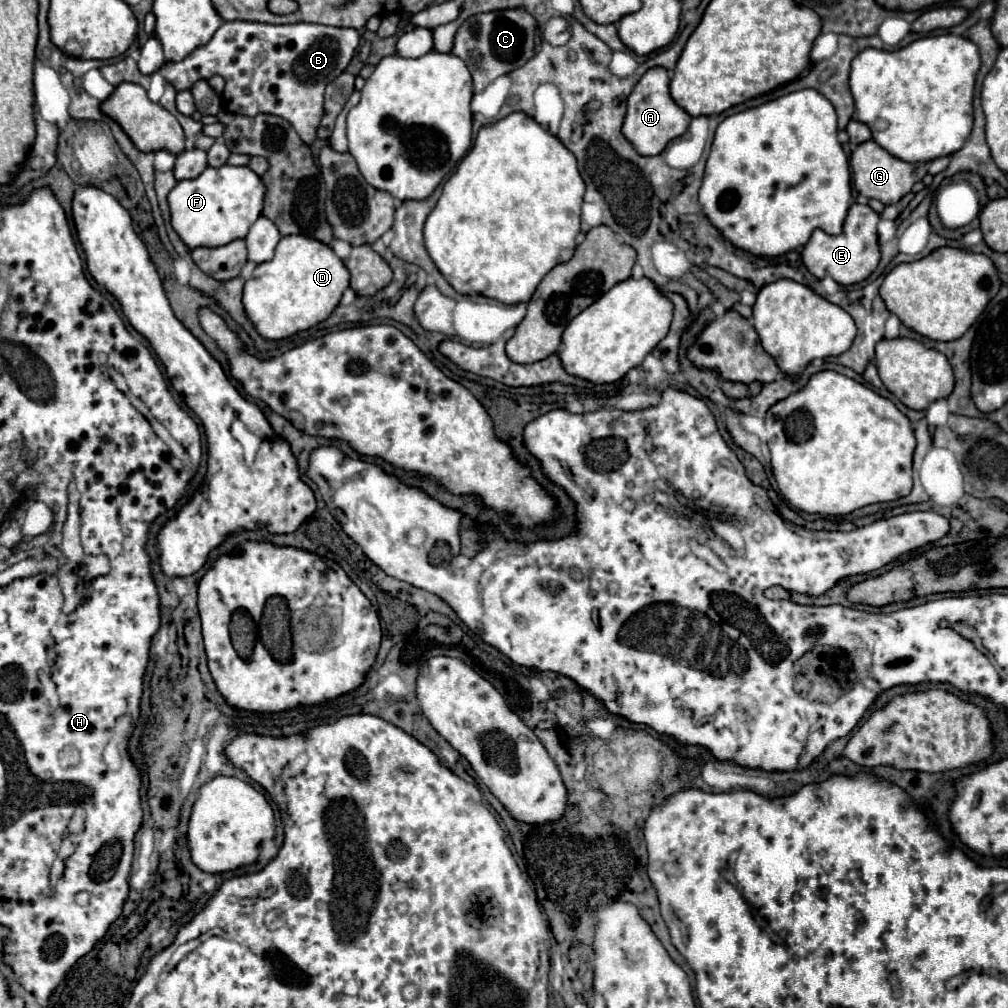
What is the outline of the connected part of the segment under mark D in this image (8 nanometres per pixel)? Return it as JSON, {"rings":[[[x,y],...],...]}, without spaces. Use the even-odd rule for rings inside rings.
{"rings":[[[287,235],[275,247],[275,257],[257,265],[253,277],[245,281],[243,305],[247,317],[253,321],[255,329],[267,339],[285,339],[297,331],[305,331],[319,321],[327,319],[339,305],[343,291],[349,287],[349,271],[343,261],[333,253],[333,249],[317,239],[305,235]]]}

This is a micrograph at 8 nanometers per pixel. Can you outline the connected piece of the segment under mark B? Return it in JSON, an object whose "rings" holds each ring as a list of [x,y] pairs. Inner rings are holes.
{"rings":[[[225,21],[213,39],[197,47],[183,61],[167,61],[159,71],[177,87],[191,89],[197,79],[221,75],[225,79],[223,101],[229,113],[257,115],[271,113],[287,119],[301,139],[309,145],[323,115],[323,91],[339,77],[357,52],[359,33],[345,27],[293,23],[271,25],[255,21]]]}

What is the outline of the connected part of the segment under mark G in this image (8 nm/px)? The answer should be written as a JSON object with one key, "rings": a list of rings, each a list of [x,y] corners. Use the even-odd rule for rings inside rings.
{"rings":[[[873,139],[861,143],[851,153],[851,169],[853,169],[853,181],[855,181],[857,193],[861,193],[865,197],[871,197],[871,199],[879,199],[885,205],[897,203],[927,173],[927,165],[923,161],[919,161],[919,163],[901,161],[901,159],[893,157],[889,151],[885,151],[883,147],[879,147]]]}

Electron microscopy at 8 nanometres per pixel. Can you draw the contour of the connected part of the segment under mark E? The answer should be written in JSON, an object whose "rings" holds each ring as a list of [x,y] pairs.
{"rings":[[[853,203],[847,213],[841,235],[827,235],[825,231],[815,229],[813,237],[809,239],[809,243],[805,245],[801,253],[803,263],[809,269],[809,273],[815,275],[817,279],[831,275],[839,285],[855,285],[855,283],[865,281],[877,269],[879,259],[881,259],[879,241],[877,241],[879,219],[881,217],[869,205]]]}

